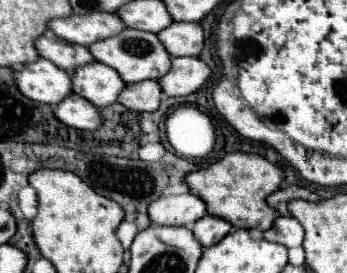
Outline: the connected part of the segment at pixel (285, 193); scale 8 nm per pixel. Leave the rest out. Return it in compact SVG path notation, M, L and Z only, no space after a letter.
M286 186L286 188L280 188L276 192L272 192L266 202L270 208L274 208L280 216L288 216L288 200L294 200L294 198L302 198L302 200L318 200L318 196L314 192L310 192L308 188L304 186Z

